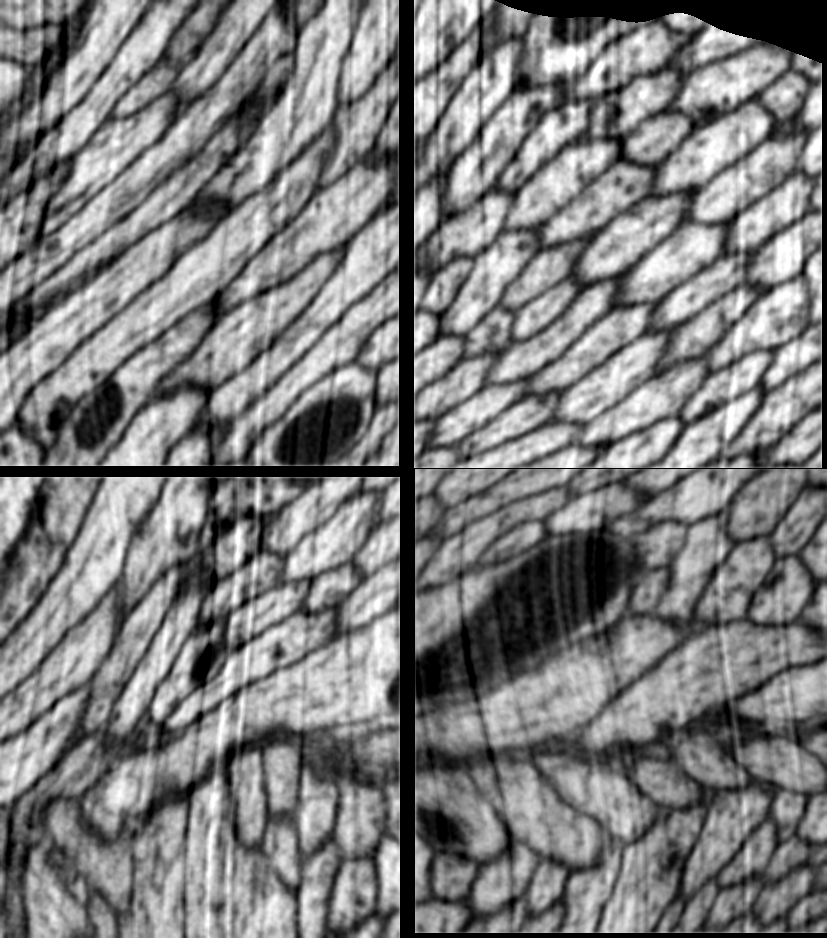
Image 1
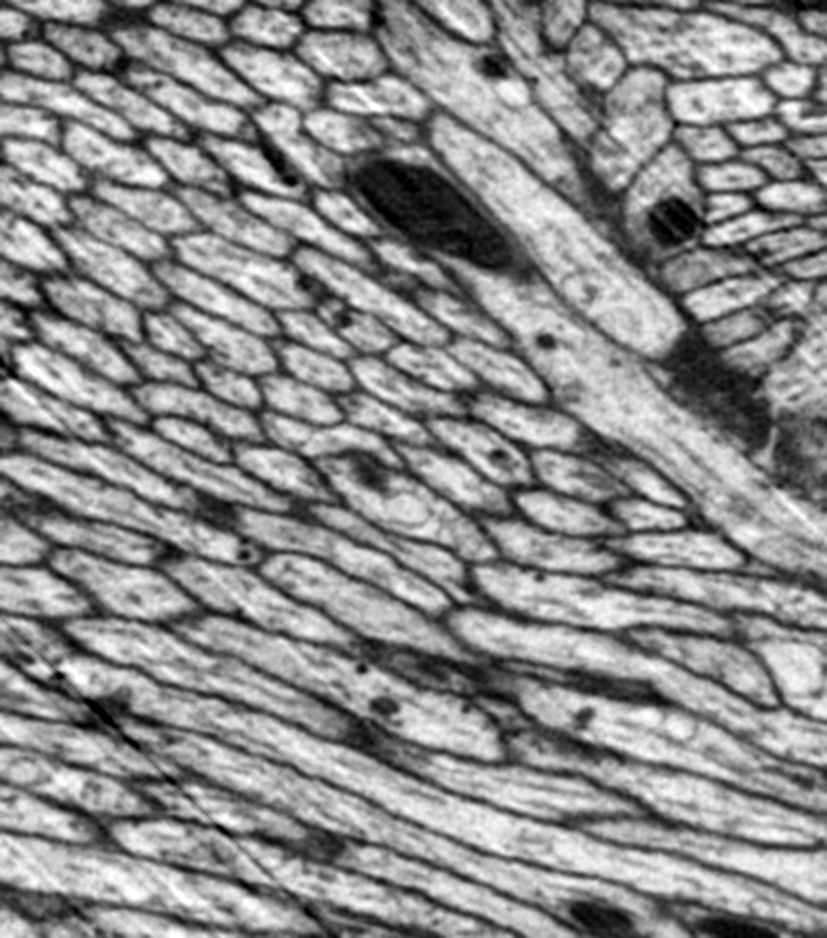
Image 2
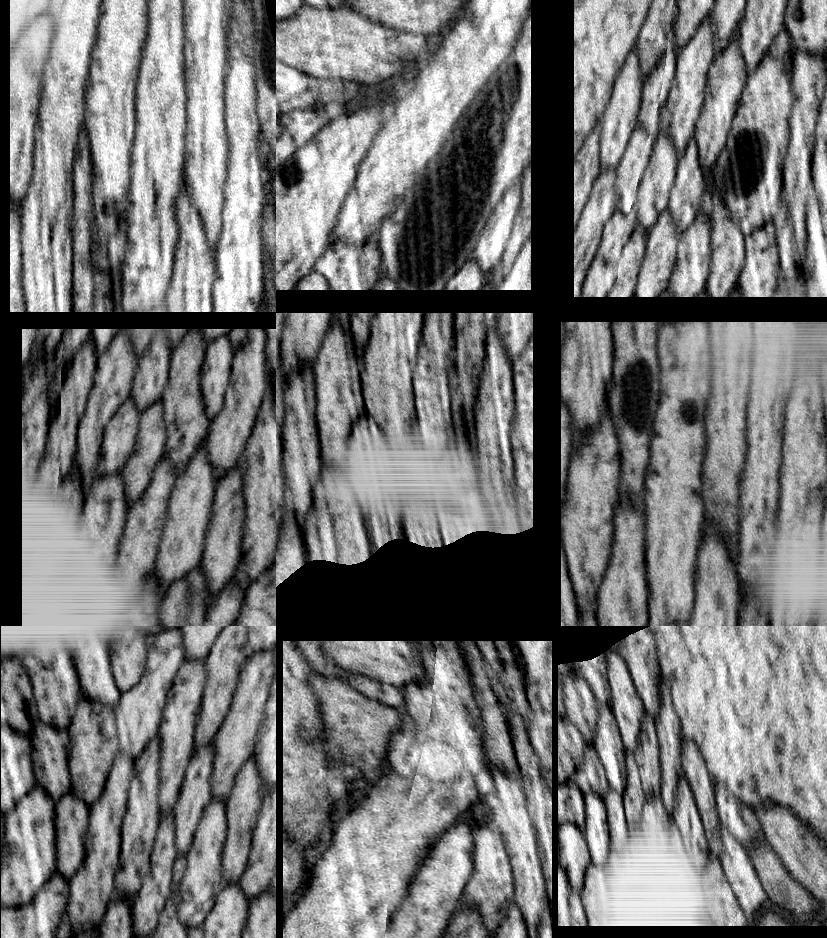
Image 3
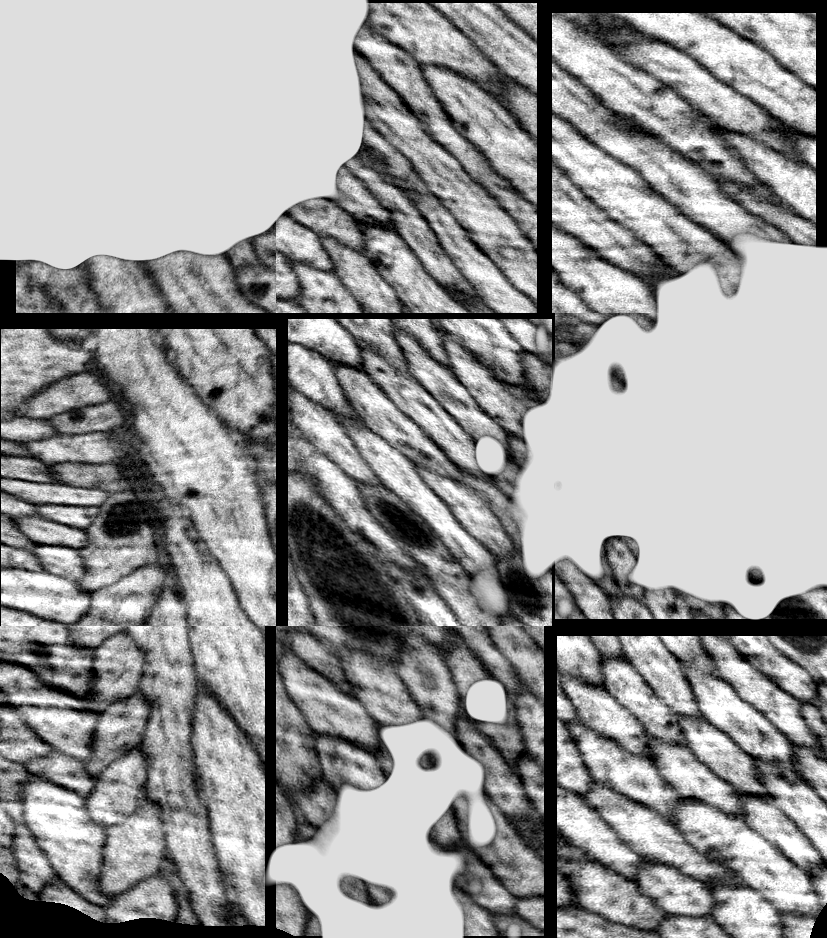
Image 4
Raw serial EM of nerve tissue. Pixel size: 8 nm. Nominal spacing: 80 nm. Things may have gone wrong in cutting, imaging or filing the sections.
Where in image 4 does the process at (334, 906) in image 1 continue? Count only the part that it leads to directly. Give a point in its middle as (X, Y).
(21, 467)

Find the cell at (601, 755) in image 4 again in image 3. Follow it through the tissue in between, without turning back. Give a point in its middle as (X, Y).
(200, 887)

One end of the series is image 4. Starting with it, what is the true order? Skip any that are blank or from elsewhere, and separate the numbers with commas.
4, 2, 3, 1

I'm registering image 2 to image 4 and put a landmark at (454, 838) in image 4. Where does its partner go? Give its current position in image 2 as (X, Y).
(243, 62)

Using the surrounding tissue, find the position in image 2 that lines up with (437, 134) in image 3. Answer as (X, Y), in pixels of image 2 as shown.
(502, 206)

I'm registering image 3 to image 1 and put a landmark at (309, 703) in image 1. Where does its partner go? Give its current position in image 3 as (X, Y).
(602, 10)

